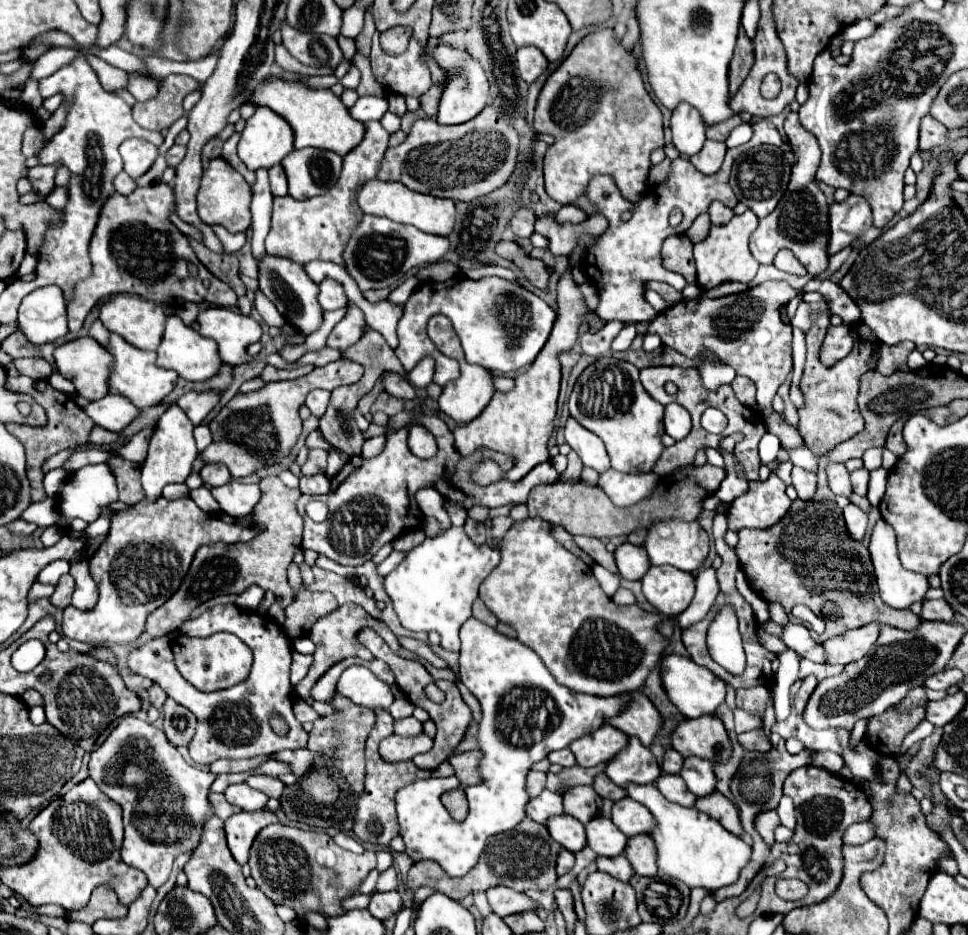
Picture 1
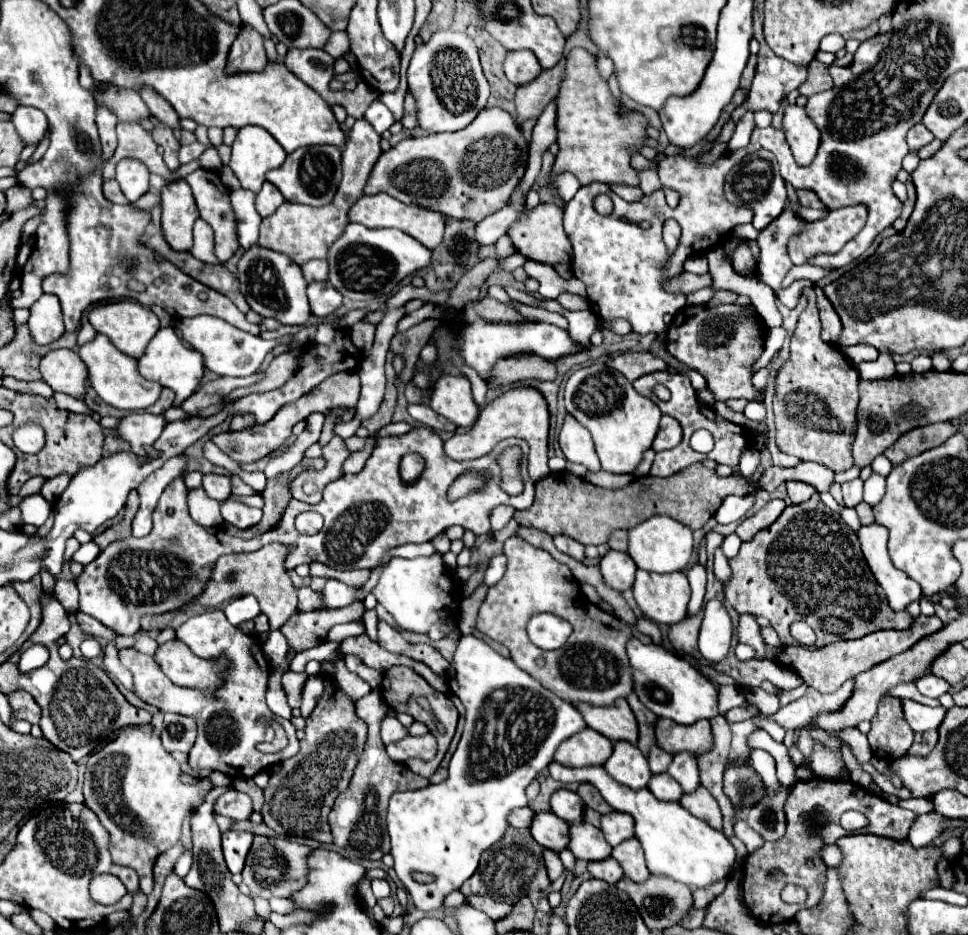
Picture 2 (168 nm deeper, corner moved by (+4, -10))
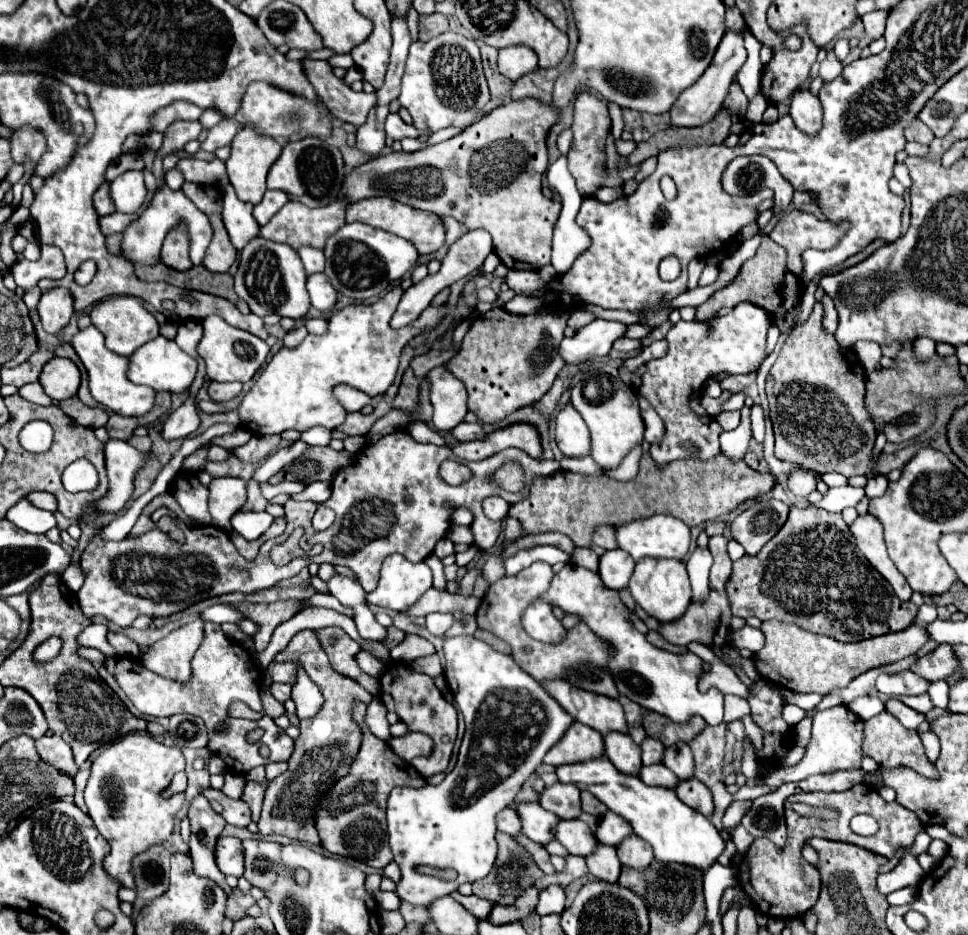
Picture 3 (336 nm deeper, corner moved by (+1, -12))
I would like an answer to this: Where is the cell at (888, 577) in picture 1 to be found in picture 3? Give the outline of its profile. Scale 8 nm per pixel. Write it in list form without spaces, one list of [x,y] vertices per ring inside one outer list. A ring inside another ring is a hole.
[[[865,514],[865,516],[859,516],[849,528],[851,528],[851,534],[855,536],[857,548],[865,554],[865,558],[871,562],[871,566],[893,586],[899,600],[907,602],[911,598],[913,590],[887,554],[881,522],[875,516]]]

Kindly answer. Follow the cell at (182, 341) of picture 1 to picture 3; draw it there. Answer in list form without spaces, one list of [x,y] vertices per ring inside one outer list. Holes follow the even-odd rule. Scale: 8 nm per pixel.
[[[157,336],[155,340],[143,344],[131,358],[129,358],[129,380],[135,384],[145,384],[151,386],[153,390],[167,390],[171,394],[181,394],[187,392],[189,386],[195,380],[197,374],[197,360],[185,354],[175,340],[169,340],[165,336]]]

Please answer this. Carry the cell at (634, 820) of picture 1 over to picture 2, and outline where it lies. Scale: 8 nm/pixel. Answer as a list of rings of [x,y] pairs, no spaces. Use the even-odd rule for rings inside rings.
[[[610,812],[602,816],[602,832],[610,846],[618,846],[620,842],[634,836],[634,818],[624,812]]]

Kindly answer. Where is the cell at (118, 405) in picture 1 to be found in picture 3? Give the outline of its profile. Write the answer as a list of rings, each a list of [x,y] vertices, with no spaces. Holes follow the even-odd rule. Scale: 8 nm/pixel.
[[[189,398],[181,408],[171,412],[161,428],[161,438],[163,440],[175,440],[175,438],[185,438],[199,426],[199,416],[195,410],[195,402]]]

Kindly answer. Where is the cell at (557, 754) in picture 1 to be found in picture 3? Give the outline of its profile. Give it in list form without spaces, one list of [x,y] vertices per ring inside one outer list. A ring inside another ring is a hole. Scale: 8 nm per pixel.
[[[605,756],[583,764],[563,764],[557,768],[557,776],[563,784],[575,784],[579,790],[589,790],[611,812],[623,816],[633,826],[633,832],[653,846],[655,860],[659,860],[661,864],[687,864],[691,868],[707,872],[725,850],[725,840],[711,824],[711,820],[687,808],[675,796],[675,790],[647,786],[635,776],[619,774]]]

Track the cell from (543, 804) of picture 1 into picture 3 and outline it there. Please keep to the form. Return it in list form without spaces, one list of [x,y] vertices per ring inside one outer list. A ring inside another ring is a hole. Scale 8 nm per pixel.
[[[505,808],[499,812],[497,816],[497,828],[505,834],[517,836],[521,832],[521,824],[519,824],[519,814],[515,812],[515,808]]]

